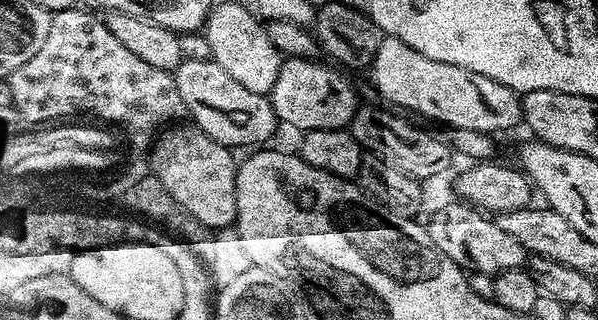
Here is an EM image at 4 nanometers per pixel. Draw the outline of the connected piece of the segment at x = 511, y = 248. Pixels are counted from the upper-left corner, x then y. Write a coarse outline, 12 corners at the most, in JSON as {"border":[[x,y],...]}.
{"border":[[465,203],[425,222],[432,243],[476,273],[521,269],[528,254]]}

